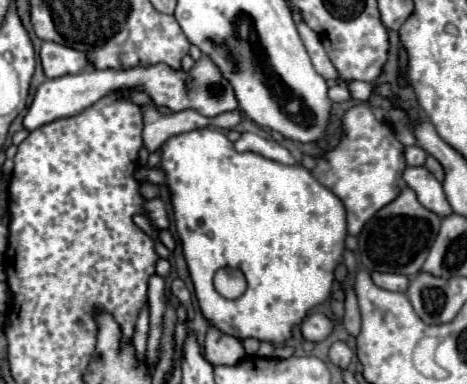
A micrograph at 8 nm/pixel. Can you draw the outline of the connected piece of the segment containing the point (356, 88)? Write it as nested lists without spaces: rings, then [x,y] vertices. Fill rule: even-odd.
[[[354,80],[354,82],[348,82],[348,90],[350,90],[350,94],[352,94],[354,100],[358,100],[358,102],[368,102],[374,86],[372,86],[370,82],[356,82],[356,80]]]

